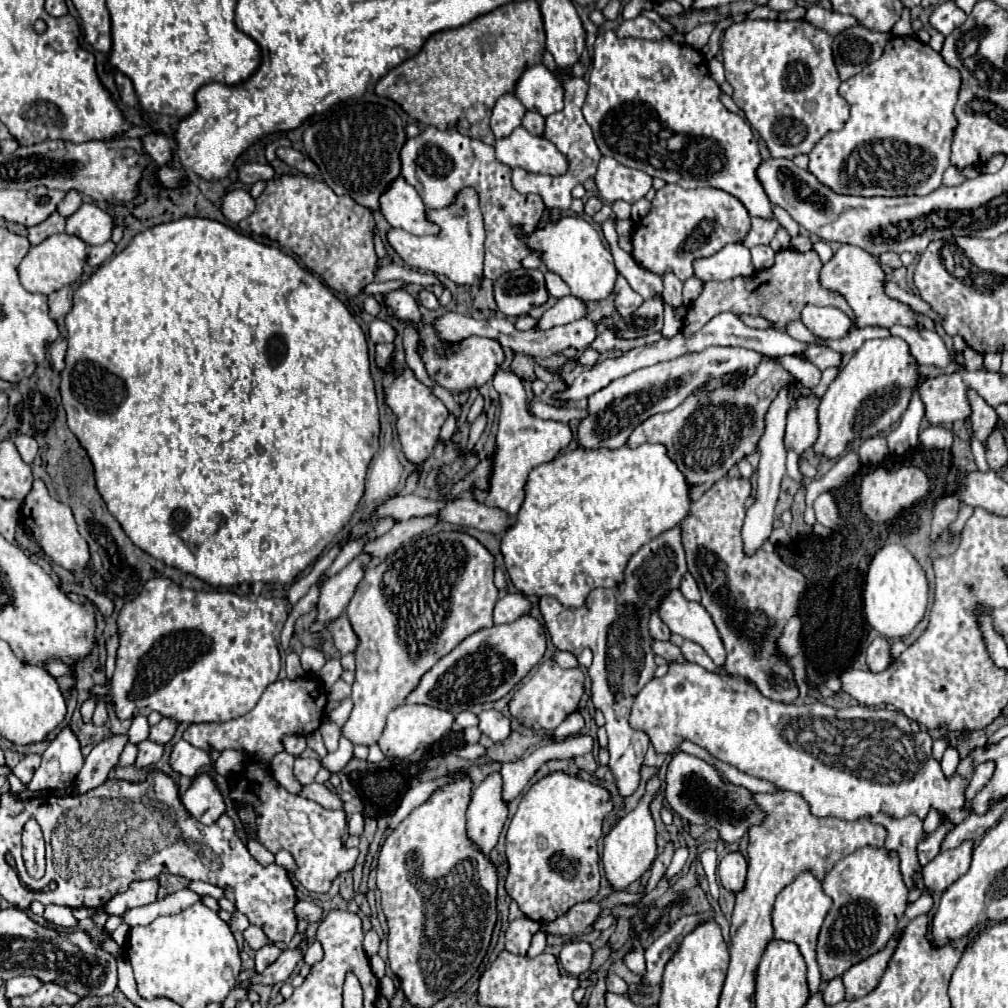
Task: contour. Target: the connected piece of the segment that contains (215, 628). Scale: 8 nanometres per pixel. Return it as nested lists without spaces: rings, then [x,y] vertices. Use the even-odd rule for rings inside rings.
[[[168,577],[146,581],[140,595],[126,603],[118,617],[120,649],[110,681],[116,717],[134,719],[158,711],[164,717],[190,725],[230,721],[248,713],[262,697],[262,691],[278,679],[278,641],[288,613],[290,605],[286,599],[266,599],[262,595],[238,597],[230,591],[194,591],[174,585]]]

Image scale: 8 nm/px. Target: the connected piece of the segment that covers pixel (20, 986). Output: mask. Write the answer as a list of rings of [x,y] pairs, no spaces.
[[[14,977],[6,981],[6,999],[12,999],[16,995],[32,995],[42,987],[42,981],[36,977]]]

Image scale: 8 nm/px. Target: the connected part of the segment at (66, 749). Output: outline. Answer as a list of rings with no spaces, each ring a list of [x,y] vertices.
[[[64,727],[56,739],[42,753],[42,765],[34,773],[32,781],[23,785],[14,774],[8,775],[10,789],[15,794],[22,791],[64,791],[72,787],[76,775],[80,773],[84,757],[80,753],[80,743],[70,727]]]

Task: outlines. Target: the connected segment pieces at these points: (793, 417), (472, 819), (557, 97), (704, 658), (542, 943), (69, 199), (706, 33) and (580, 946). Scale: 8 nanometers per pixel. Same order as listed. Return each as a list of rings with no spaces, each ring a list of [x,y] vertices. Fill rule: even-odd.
[[[800,399],[796,409],[788,415],[784,445],[786,449],[796,451],[798,455],[804,455],[806,449],[810,449],[816,443],[818,437],[818,399]]]
[[[490,773],[472,793],[468,805],[468,837],[482,853],[490,853],[504,829],[508,817],[508,803],[502,799],[502,775]]]
[[[534,65],[522,73],[514,95],[528,111],[538,111],[542,117],[562,109],[562,85],[544,65]]]
[[[684,641],[682,653],[684,653],[684,657],[686,657],[688,661],[692,661],[692,663],[704,667],[706,671],[714,671],[714,667],[716,667],[716,665],[712,663],[712,659],[706,655],[706,651],[704,651],[700,645],[692,643],[692,641]]]
[[[538,931],[538,933],[532,937],[532,945],[530,945],[530,949],[528,949],[528,957],[540,955],[540,953],[544,951],[544,947],[546,947],[546,935]]]
[[[70,189],[70,191],[66,191],[66,197],[60,201],[58,211],[60,211],[60,215],[62,215],[62,217],[68,217],[68,215],[72,215],[72,213],[80,207],[80,203],[82,203],[80,193],[78,193],[78,191],[74,191],[74,189]]]
[[[707,23],[700,25],[685,35],[685,44],[695,48],[702,49],[715,29],[715,24]]]
[[[570,941],[560,951],[560,963],[568,975],[580,975],[590,967],[592,947],[586,941]]]

